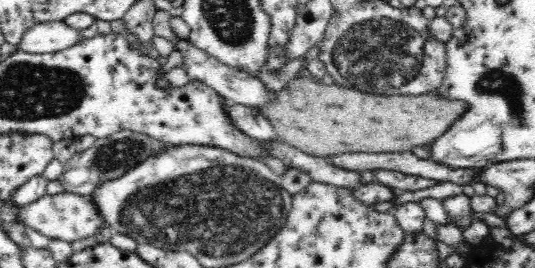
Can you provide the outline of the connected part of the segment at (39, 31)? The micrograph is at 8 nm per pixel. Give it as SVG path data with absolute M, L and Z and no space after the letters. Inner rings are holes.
M65 21L36 24L21 39L17 49L26 53L56 53L76 45L82 36L80 30Z

